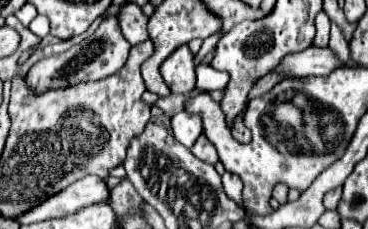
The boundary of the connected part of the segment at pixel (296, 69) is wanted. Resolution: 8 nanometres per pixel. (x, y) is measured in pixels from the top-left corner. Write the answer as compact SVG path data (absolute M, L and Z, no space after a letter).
M315 45L299 51L287 53L281 63L273 69L273 73L287 77L307 77L307 75L327 75L331 69L341 67L331 49L319 49Z

